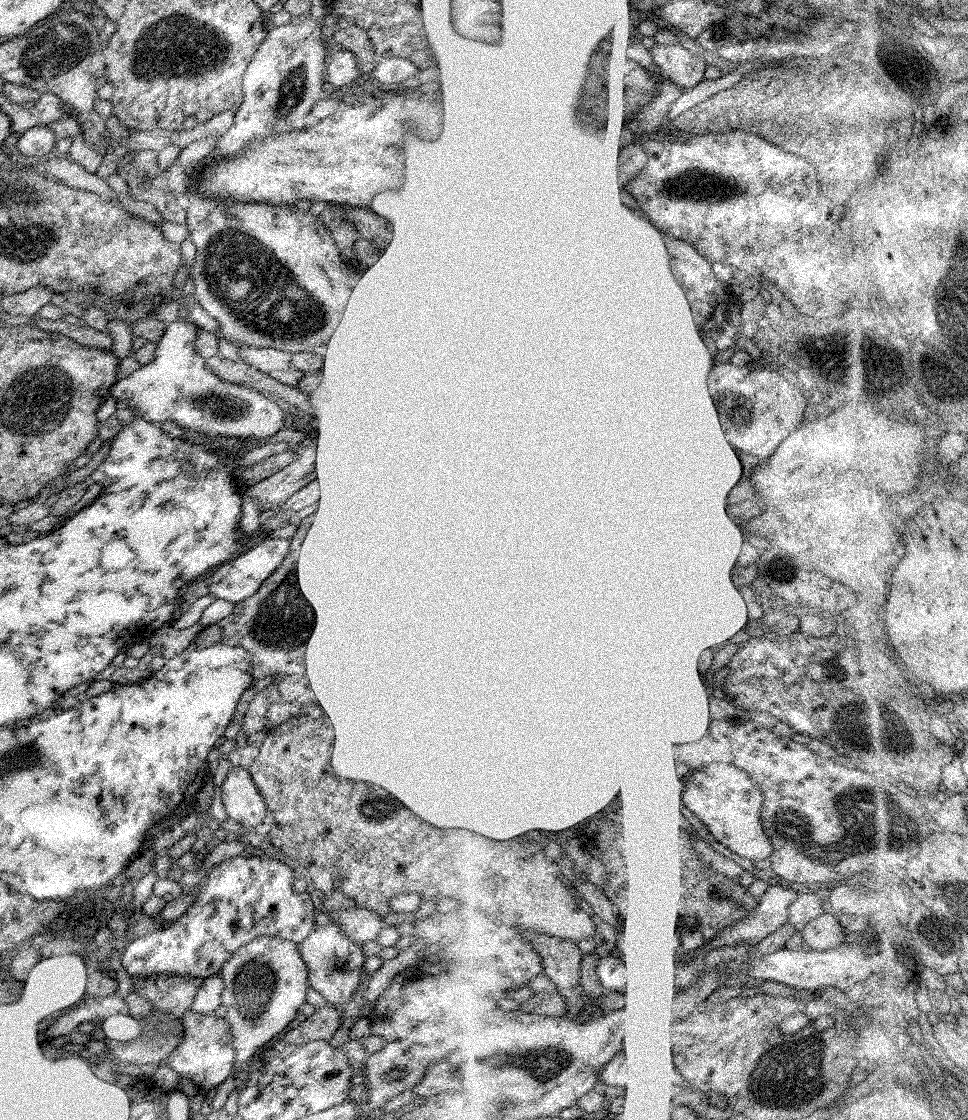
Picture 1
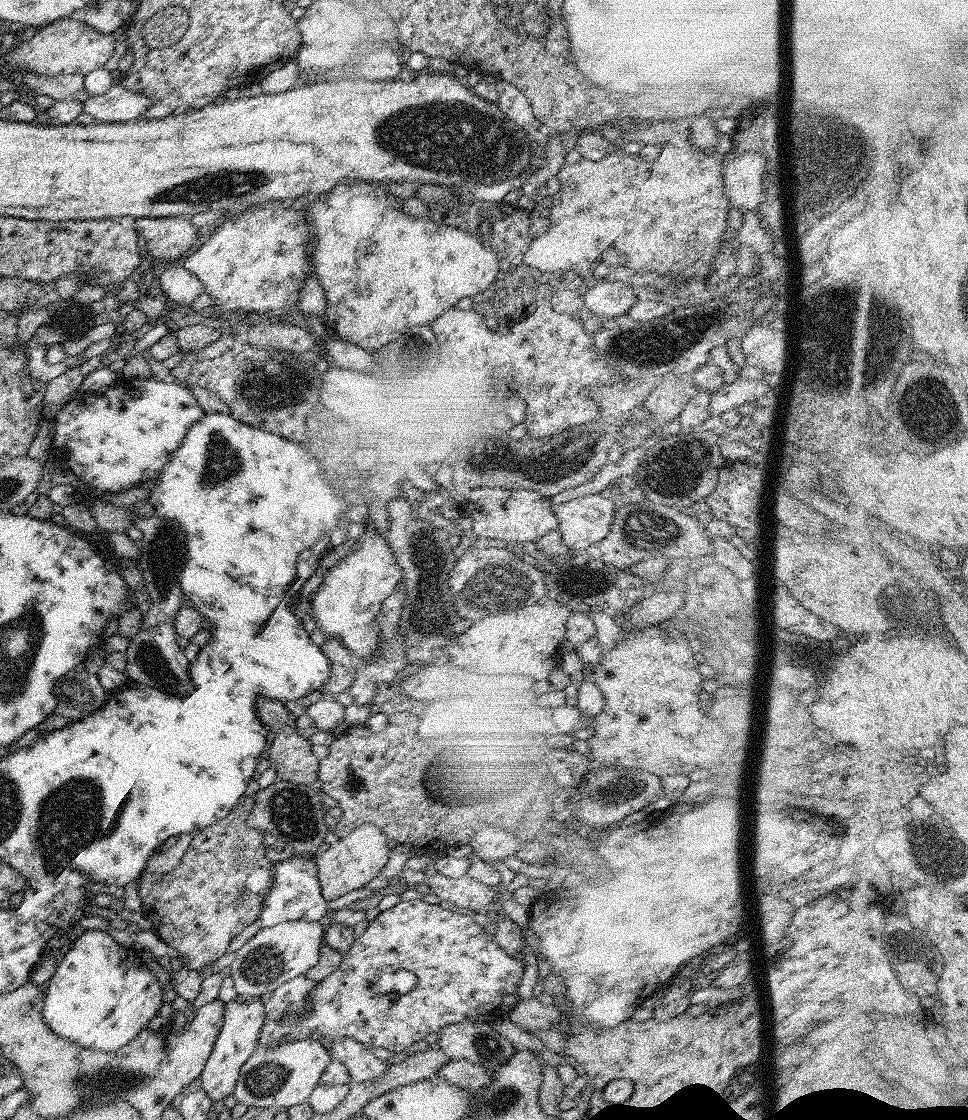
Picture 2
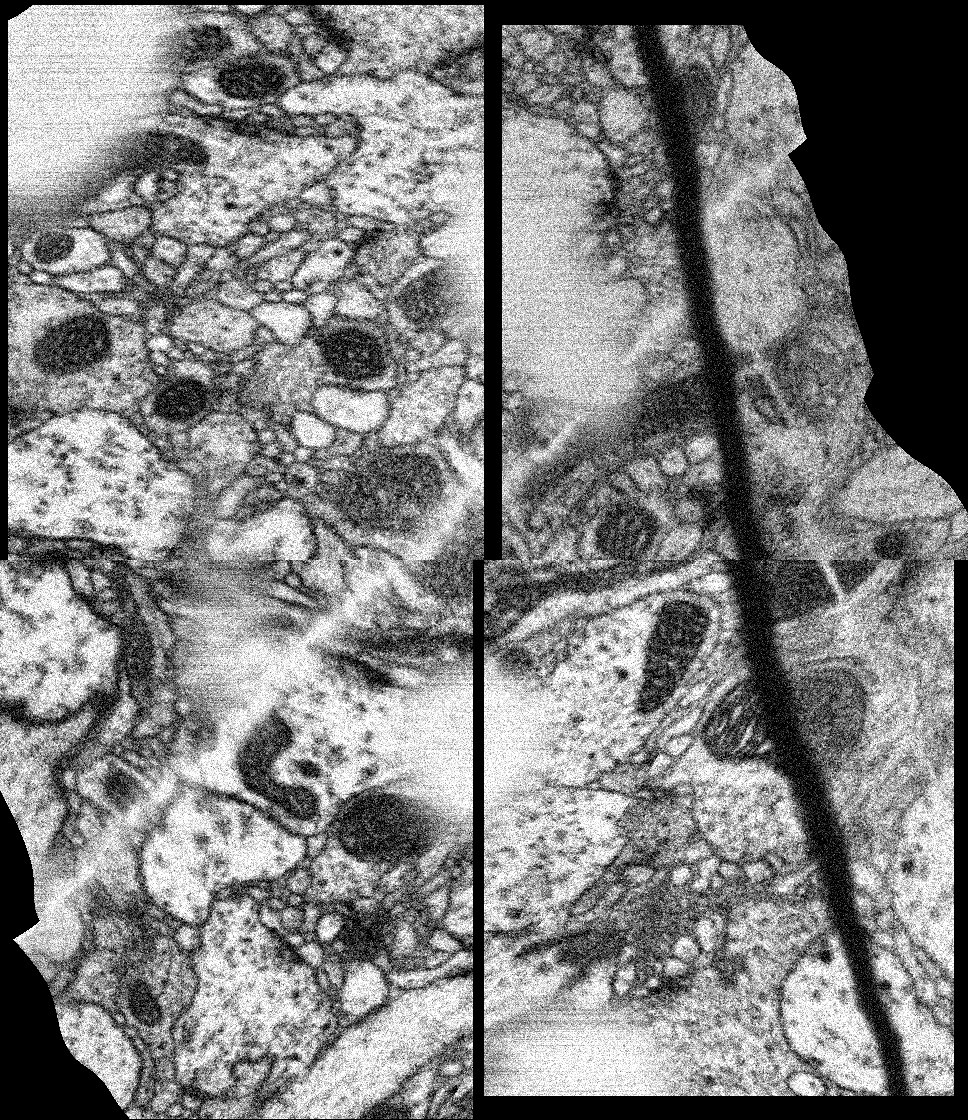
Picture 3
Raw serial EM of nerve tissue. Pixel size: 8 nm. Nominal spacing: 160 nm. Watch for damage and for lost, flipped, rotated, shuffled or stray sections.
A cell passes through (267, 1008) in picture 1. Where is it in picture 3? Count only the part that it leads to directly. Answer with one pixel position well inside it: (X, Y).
(58, 250)

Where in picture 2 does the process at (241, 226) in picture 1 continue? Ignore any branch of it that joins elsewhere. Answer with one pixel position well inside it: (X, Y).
(255, 262)

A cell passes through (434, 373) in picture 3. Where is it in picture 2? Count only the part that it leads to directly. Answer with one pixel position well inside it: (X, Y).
(432, 684)

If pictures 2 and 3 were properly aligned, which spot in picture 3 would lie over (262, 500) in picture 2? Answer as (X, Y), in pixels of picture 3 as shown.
(344, 726)

